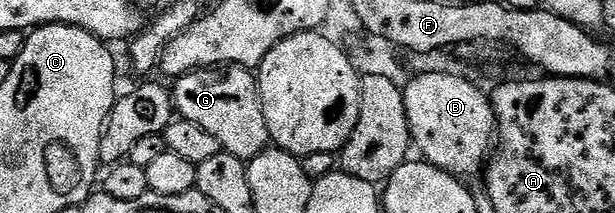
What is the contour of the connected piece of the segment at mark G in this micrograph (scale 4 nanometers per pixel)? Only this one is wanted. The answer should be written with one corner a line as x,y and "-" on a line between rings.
227,65
190,71
177,76
175,83
178,83
172,87
175,112
181,118
192,121
192,125
200,125
200,129
212,133
221,150
249,161
271,146
258,80
251,68

